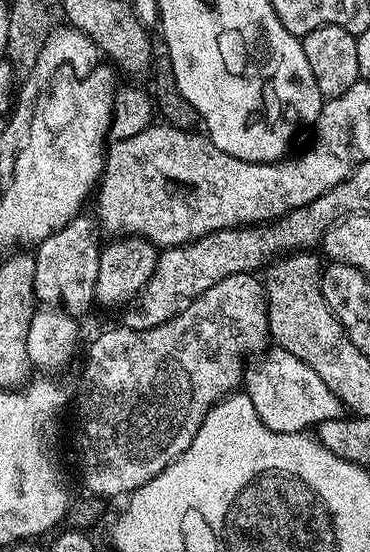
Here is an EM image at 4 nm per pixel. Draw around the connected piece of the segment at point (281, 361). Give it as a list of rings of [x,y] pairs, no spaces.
[[[279,347],[273,348],[264,359],[253,373],[251,370],[247,374],[246,392],[254,403],[254,411],[258,411],[258,419],[262,419],[270,431],[303,433],[323,421],[345,416],[344,404],[336,398],[334,391],[330,391],[330,387],[326,387],[326,383],[322,383],[322,379],[318,379],[318,371],[306,367],[302,359]]]

